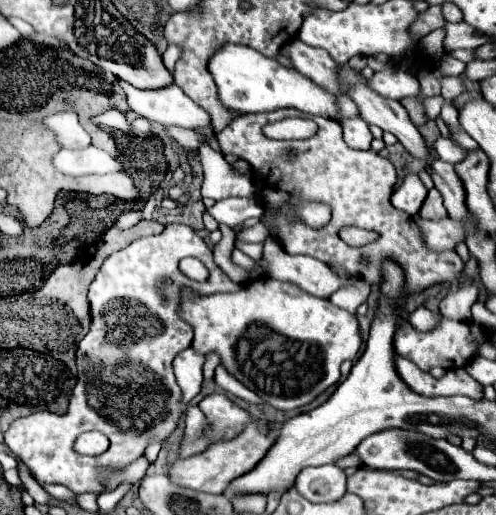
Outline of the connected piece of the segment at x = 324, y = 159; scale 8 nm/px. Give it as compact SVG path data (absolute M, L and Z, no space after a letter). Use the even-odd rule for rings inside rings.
M276 109L272 113L258 115L240 115L226 131L218 133L218 141L222 153L234 153L240 159L248 161L256 183L260 187L260 203L268 213L274 215L278 225L278 243L284 251L310 255L326 261L328 265L346 267L346 271L354 271L362 275L372 287L380 285L380 265L386 257L400 263L406 273L406 293L412 295L422 291L434 283L454 279L464 263L454 249L432 251L426 247L422 239L422 231L412 215L406 215L392 207L390 195L396 185L396 169L394 165L374 153L374 151L358 151L350 149L342 139L340 123L324 117L310 117L318 125L318 133L312 139L304 141L276 141L268 139L262 133L262 127L272 121L280 121L286 117L304 117L304 113L296 109ZM294 151L294 153L288 153ZM298 193L302 199L320 201L332 207L332 219L322 229L306 227L298 221L290 221L288 199ZM344 225L356 225L366 231L376 231L378 239L364 247L350 247L340 237L338 231ZM362 259L366 259L362 263Z

